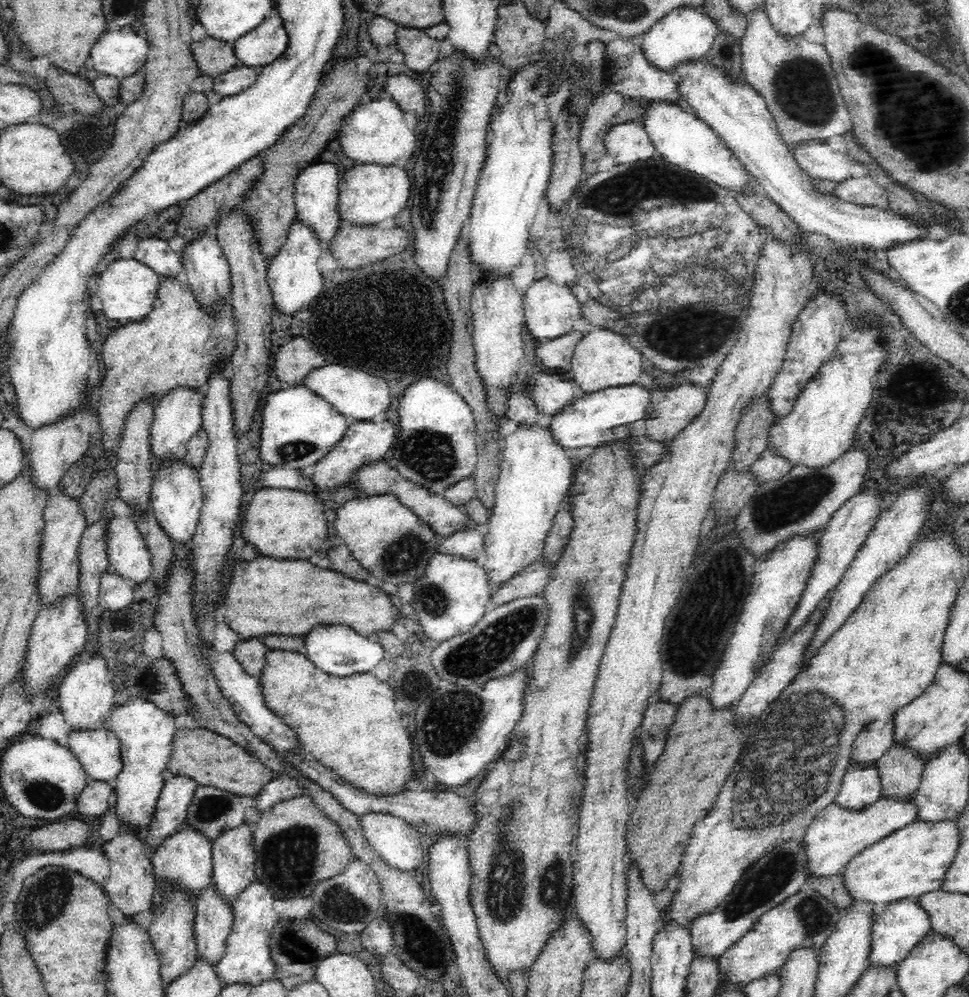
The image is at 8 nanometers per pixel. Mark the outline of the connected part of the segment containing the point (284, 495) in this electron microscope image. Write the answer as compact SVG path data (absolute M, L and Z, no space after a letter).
M262 488L254 494L242 522L242 536L264 556L278 560L284 558L310 558L318 552L328 537L328 523L322 503L313 493L298 490L276 490Z

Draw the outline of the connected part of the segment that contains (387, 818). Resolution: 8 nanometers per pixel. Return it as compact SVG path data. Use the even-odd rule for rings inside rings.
M368 811L359 817L361 832L385 863L398 870L414 872L422 860L417 828L395 815Z

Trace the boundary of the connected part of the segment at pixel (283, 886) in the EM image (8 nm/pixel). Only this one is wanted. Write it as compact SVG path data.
M302 795L296 798L277 802L262 812L262 817L253 835L256 851L255 878L268 887L273 894L278 890L290 896L310 896L312 890L323 880L342 874L348 863L355 858L351 853L351 844L345 837L342 828L335 824L320 808L311 796Z

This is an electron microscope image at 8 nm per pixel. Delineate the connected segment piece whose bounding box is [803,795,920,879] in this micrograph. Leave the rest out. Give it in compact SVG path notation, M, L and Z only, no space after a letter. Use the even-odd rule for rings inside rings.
M882 795L874 802L870 802L869 806L862 808L851 809L840 806L838 802L832 802L820 810L803 836L803 842L807 843L807 853L810 854L812 879L828 877L828 874L842 871L861 850L918 820L920 808L915 799L915 795L904 798Z

